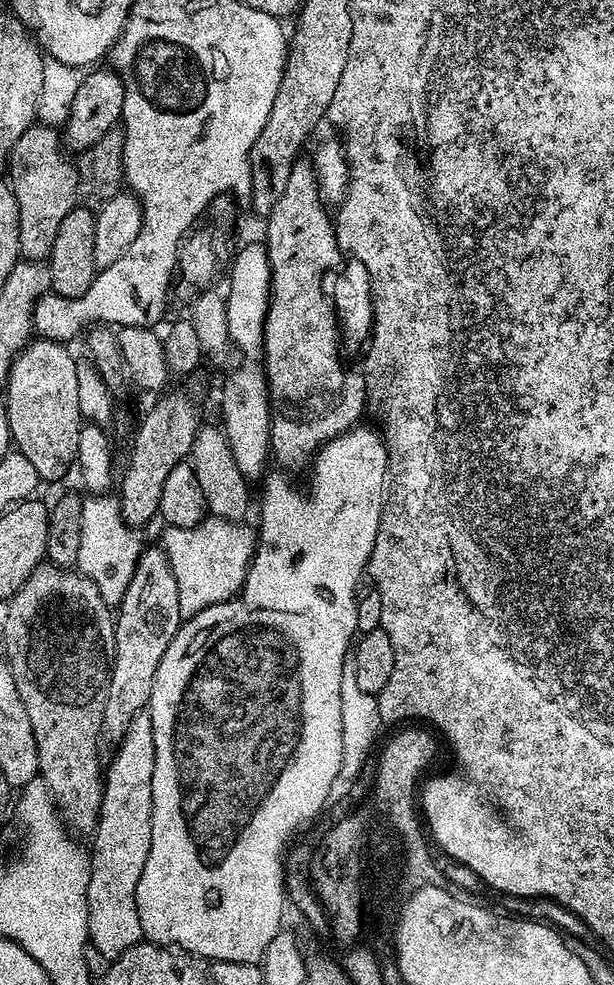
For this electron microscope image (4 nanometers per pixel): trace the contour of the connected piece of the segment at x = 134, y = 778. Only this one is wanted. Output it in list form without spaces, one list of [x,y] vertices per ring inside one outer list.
[[[142,710],[130,722],[126,734],[115,745],[116,753],[112,761],[107,761],[104,776],[104,797],[100,807],[100,820],[91,837],[90,886],[88,887],[88,939],[90,944],[98,948],[110,961],[117,960],[127,948],[144,940],[142,922],[136,909],[136,891],[138,878],[142,878],[142,866],[146,866],[146,858],[150,854],[150,838],[152,837],[152,783],[154,782],[154,726],[150,722],[150,714]]]

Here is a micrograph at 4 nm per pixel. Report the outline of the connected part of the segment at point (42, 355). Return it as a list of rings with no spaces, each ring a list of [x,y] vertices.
[[[33,339],[16,355],[6,381],[8,397],[3,397],[8,425],[15,451],[26,454],[26,459],[38,470],[41,481],[60,480],[77,463],[79,432],[82,417],[78,406],[78,360],[67,352],[59,340]]]

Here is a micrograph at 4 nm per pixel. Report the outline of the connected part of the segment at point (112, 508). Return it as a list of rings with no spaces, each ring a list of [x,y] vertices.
[[[89,495],[82,506],[82,543],[75,567],[81,576],[88,576],[98,586],[109,606],[118,606],[130,586],[130,578],[142,551],[141,533],[120,516],[120,501],[115,495]]]

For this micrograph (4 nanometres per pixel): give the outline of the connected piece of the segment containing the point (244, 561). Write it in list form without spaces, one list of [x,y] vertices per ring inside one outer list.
[[[205,518],[193,528],[165,527],[162,547],[178,582],[178,602],[185,617],[204,608],[231,600],[244,587],[248,566],[256,550],[257,537],[245,525],[231,520]]]

